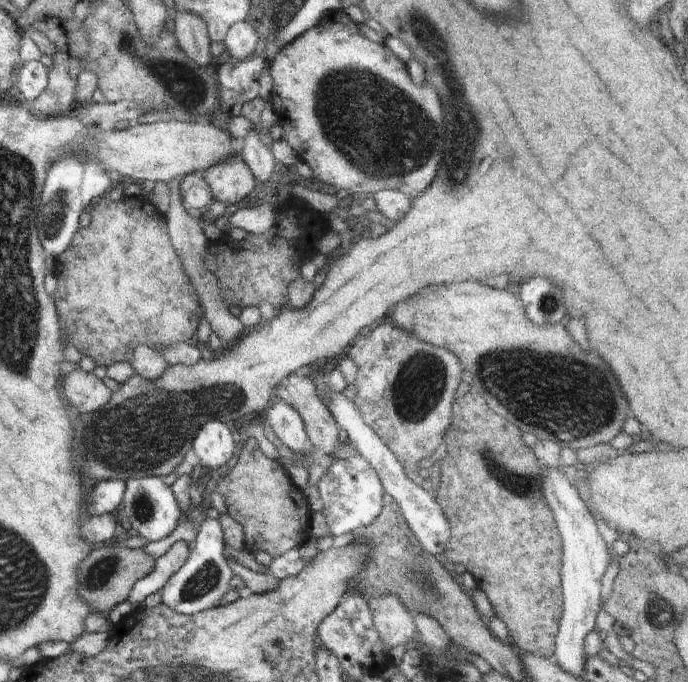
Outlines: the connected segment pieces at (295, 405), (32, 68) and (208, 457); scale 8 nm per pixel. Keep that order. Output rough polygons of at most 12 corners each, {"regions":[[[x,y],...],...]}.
{"regions":[[[309,370],[287,376],[274,397],[299,414],[307,436],[335,458],[339,424]],[[24,61],[14,84],[28,103],[46,90],[48,69]],[[208,420],[192,443],[206,470],[227,465],[238,451],[234,433]]]}

